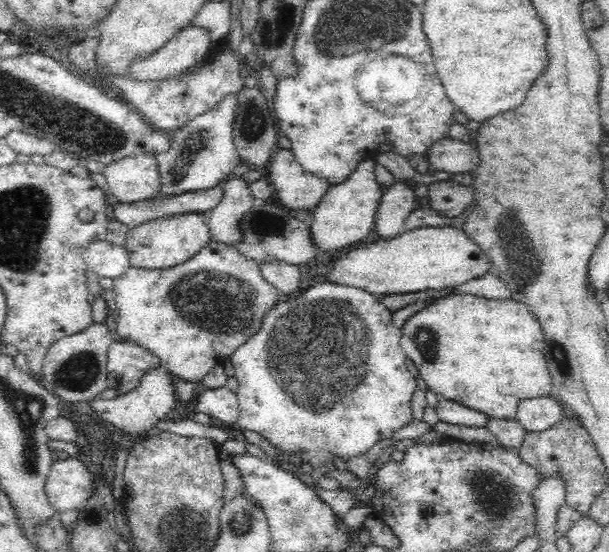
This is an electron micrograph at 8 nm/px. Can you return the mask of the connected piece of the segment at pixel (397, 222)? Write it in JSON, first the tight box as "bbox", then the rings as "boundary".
{"bbox":[374,180,416,241],"boundary":[[[401,180],[393,184],[387,192],[383,192],[374,224],[374,232],[377,235],[375,240],[388,241],[404,234],[405,222],[416,210],[416,202],[414,190]]]}

